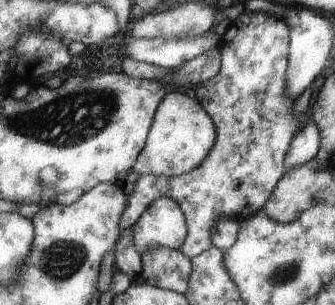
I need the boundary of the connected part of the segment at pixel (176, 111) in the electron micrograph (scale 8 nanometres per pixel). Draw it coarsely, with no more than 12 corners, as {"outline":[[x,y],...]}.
{"outline":[[165,94],[132,172],[175,177],[216,144],[212,116]]}

